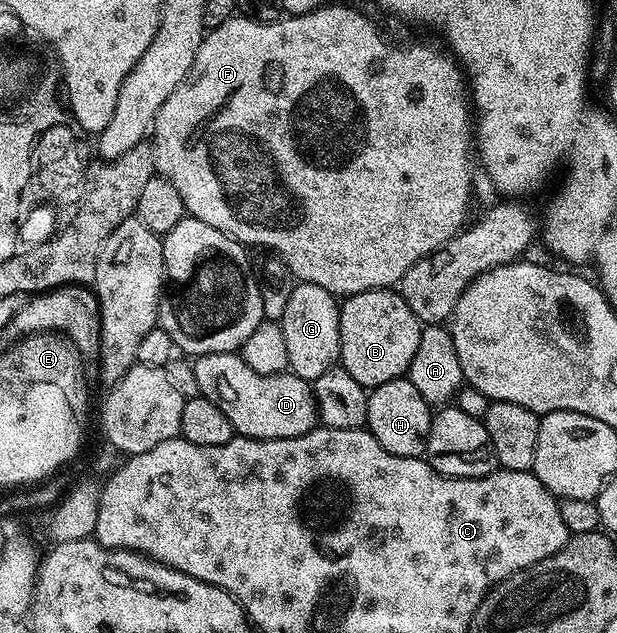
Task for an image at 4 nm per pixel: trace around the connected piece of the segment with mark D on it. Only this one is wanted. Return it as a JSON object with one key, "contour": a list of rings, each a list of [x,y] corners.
{"contour":[[[237,353],[200,354],[193,359],[196,384],[201,397],[212,400],[232,424],[235,435],[243,438],[295,438],[304,436],[319,425],[318,406],[314,403],[311,383],[289,372],[261,374],[252,368]]]}

